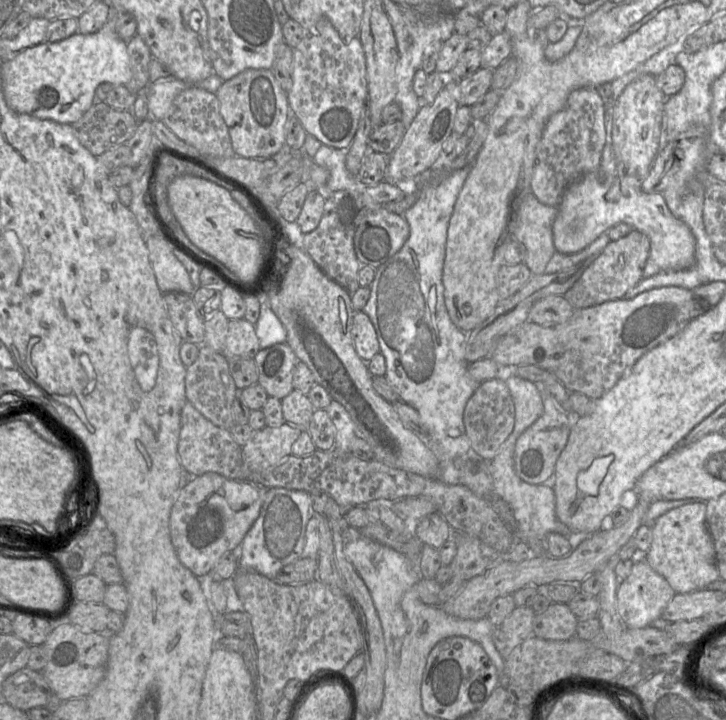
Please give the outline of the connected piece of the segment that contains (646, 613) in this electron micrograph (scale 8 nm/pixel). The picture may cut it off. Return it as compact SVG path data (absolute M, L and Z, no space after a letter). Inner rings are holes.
M645 560L634 563L629 576L618 585L617 610L626 628L638 629L649 626L661 616L675 591L667 580L655 572Z

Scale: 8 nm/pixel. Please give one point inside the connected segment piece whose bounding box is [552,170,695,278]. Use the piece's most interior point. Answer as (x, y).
(585, 211)

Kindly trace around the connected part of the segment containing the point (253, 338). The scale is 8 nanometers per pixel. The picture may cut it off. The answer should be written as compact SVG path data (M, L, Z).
M245 319L229 320L222 354L227 359L254 358L260 350L255 325Z

